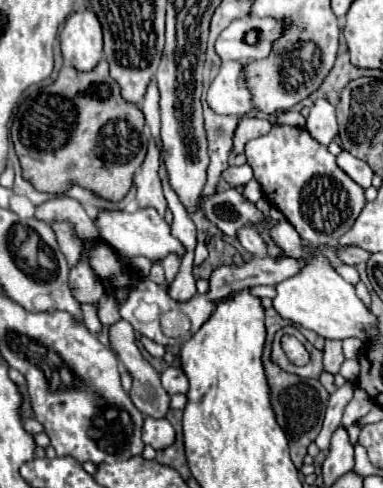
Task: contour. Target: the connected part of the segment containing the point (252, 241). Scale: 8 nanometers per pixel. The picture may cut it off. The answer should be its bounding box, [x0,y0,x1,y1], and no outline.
[238,227,268,257]

